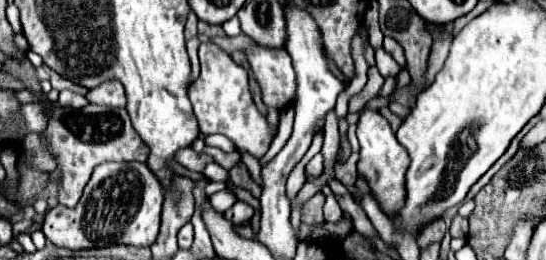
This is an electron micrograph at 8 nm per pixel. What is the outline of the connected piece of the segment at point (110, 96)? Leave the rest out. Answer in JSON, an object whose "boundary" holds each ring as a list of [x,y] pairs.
{"boundary":[[[108,80],[108,82],[88,90],[86,98],[92,104],[104,104],[104,106],[112,106],[112,108],[124,108],[126,106],[124,86],[118,80]]]}

